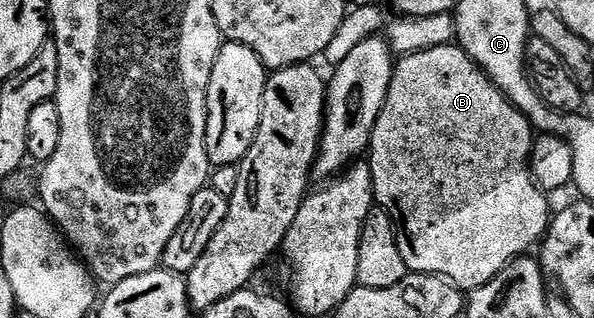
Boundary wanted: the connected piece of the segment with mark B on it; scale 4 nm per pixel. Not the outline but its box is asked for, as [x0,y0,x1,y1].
[367,43,551,290]

